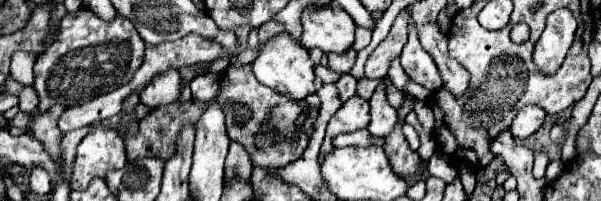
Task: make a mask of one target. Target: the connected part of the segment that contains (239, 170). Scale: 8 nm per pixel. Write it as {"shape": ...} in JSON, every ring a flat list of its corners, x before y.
{"shape":[[236,142,230,144,230,152,226,158,226,180,224,180,224,184,232,182,234,174,240,180,246,180,246,178,250,180,250,174,252,174,252,162,250,162,246,150,242,146,238,146]]}

